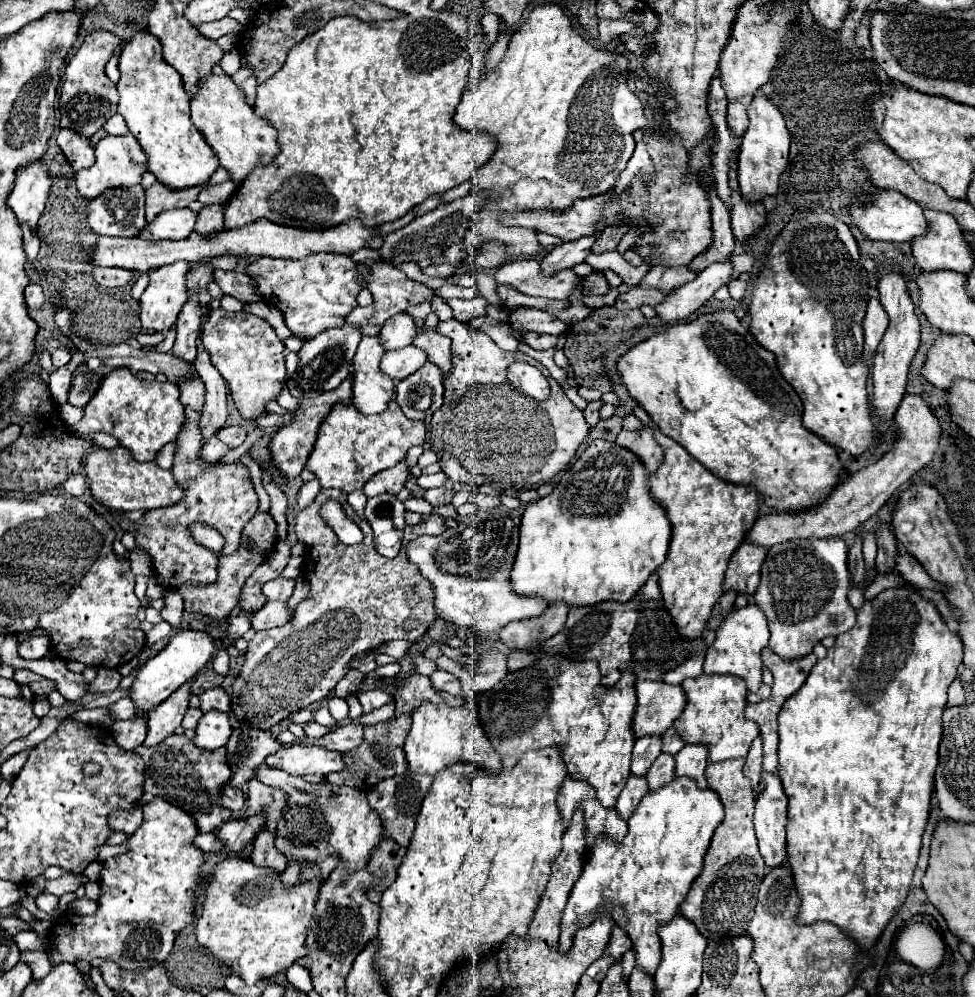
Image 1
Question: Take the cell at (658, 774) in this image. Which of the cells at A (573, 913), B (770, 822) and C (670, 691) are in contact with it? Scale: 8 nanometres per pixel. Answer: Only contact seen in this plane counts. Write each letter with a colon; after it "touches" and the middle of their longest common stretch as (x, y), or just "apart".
A: touches (662, 785)
B: apart
C: apart

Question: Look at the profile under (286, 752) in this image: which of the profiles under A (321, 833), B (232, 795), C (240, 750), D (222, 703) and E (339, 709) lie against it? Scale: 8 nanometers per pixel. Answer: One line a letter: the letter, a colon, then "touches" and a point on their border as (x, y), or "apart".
A: touches (283, 770)
B: apart
C: touches (273, 753)
D: apart
E: apart

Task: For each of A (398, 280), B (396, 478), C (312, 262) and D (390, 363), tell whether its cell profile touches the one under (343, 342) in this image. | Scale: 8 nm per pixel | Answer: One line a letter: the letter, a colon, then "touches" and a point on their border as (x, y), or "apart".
A: touches (354, 324)
B: apart
C: touches (326, 329)
D: apart

